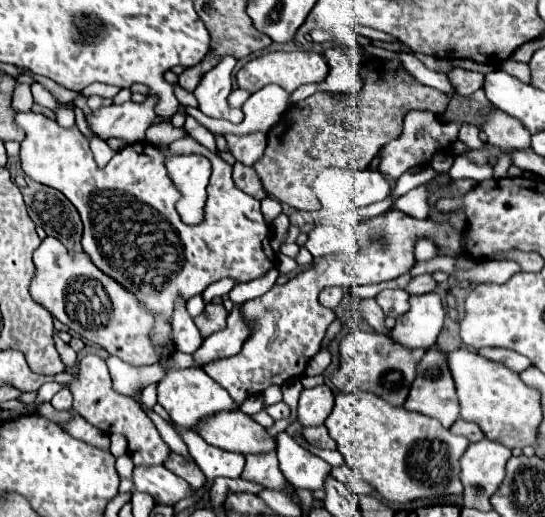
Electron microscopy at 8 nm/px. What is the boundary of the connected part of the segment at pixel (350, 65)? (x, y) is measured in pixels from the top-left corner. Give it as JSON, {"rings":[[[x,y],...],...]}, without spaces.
{"rings":[[[329,48],[325,52],[325,58],[329,62],[329,76],[323,82],[307,84],[297,88],[291,94],[291,102],[297,104],[299,100],[311,96],[315,90],[323,92],[349,92],[357,94],[363,88],[363,76],[361,76],[361,62],[353,56],[347,56],[341,48]]]}

